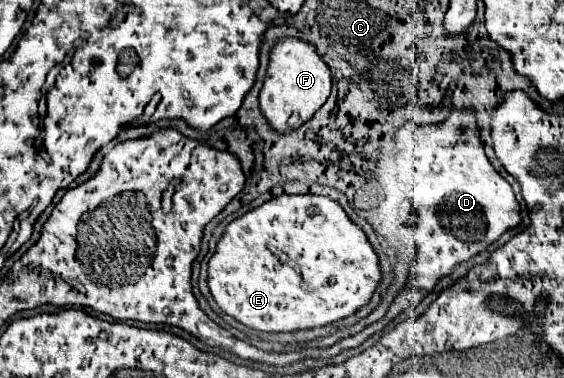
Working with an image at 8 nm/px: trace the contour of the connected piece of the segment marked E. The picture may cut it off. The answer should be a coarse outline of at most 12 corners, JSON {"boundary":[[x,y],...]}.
{"boundary":[[328,196],[232,220],[208,262],[260,332],[332,324],[382,280]]}

